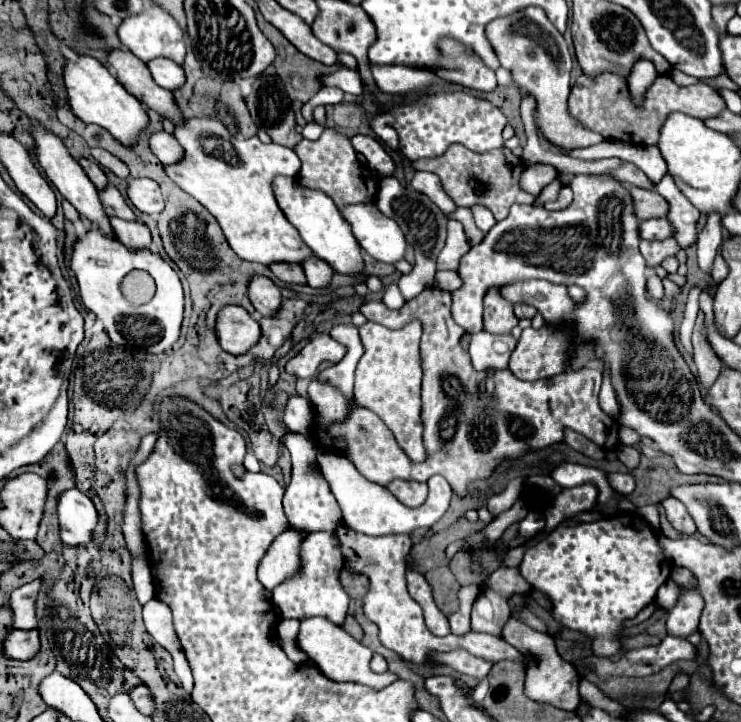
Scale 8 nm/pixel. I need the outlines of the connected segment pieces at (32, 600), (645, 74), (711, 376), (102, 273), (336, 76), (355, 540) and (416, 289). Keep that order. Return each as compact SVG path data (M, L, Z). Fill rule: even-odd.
M36 578L30 584L24 584L16 588L10 596L10 608L14 612L14 622L12 628L22 628L30 630L38 626L38 616L36 616L36 598L44 586L44 578Z
M640 60L638 64L634 64L632 74L628 76L628 88L630 88L630 96L634 102L642 102L646 96L646 90L650 88L652 80L658 76L658 72L654 70L654 64L648 60Z
M700 311L696 319L694 334L692 334L692 344L694 344L694 360L696 360L700 384L704 390L710 390L710 386L716 382L720 370L718 370L718 356L706 346L706 342L702 342L702 334L698 334L698 326L703 324L704 317L703 312Z
M92 228L82 240L74 244L70 268L74 270L78 280L82 304L104 322L104 328L114 344L126 346L130 350L144 350L148 354L162 354L170 350L180 338L180 326L184 318L184 292L178 274L162 256L150 250L126 250L126 246L118 242L118 238L106 238L102 236L102 232ZM136 268L146 270L156 280L158 288L156 296L142 306L132 306L120 292L122 274L128 274Z
M340 64L340 68L332 74L324 74L318 78L320 86L336 86L348 94L362 94L362 80L360 80L360 74L358 70L352 70L344 64Z
M344 524L338 526L336 530L338 540L342 544L342 554L350 570L366 574L370 578L370 590L364 598L364 614L368 620L378 624L380 628L380 642L384 648L390 652L398 654L406 662L422 664L428 662L426 654L428 650L440 650L440 652L450 652L450 650L468 650L470 654L484 658L488 662L500 662L500 660L518 660L524 662L526 656L510 646L502 638L494 638L490 634L478 634L478 632L468 632L464 636L434 636L422 616L422 608L406 590L406 554L410 552L412 540L408 534L394 534L394 536L364 536L360 532L354 532L346 528Z
M388 176L380 182L380 192L378 192L376 206L382 214L386 214L386 216L390 216L398 222L398 226L402 228L402 232L406 236L406 242L410 246L414 246L414 254L416 254L414 270L398 280L398 288L400 288L402 296L406 300L410 300L410 298L418 296L422 290L432 288L432 280L434 280L434 274L436 274L436 258L438 258L438 254L444 246L444 240L446 240L448 218L430 198L412 190L410 186L402 186L394 176Z

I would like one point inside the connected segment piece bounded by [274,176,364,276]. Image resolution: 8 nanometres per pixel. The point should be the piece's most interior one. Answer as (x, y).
(314, 215)

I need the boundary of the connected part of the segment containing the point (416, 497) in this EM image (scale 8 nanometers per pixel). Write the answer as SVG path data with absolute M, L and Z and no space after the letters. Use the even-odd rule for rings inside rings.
M392 480L388 484L388 490L408 508L422 506L426 496L428 496L426 484L414 484L414 482L408 482L408 480Z

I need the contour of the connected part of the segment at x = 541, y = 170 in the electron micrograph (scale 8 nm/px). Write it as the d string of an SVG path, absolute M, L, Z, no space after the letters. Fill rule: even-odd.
M532 164L526 168L526 172L522 174L522 186L530 192L530 194L538 195L542 189L550 184L556 178L557 172L551 165Z

